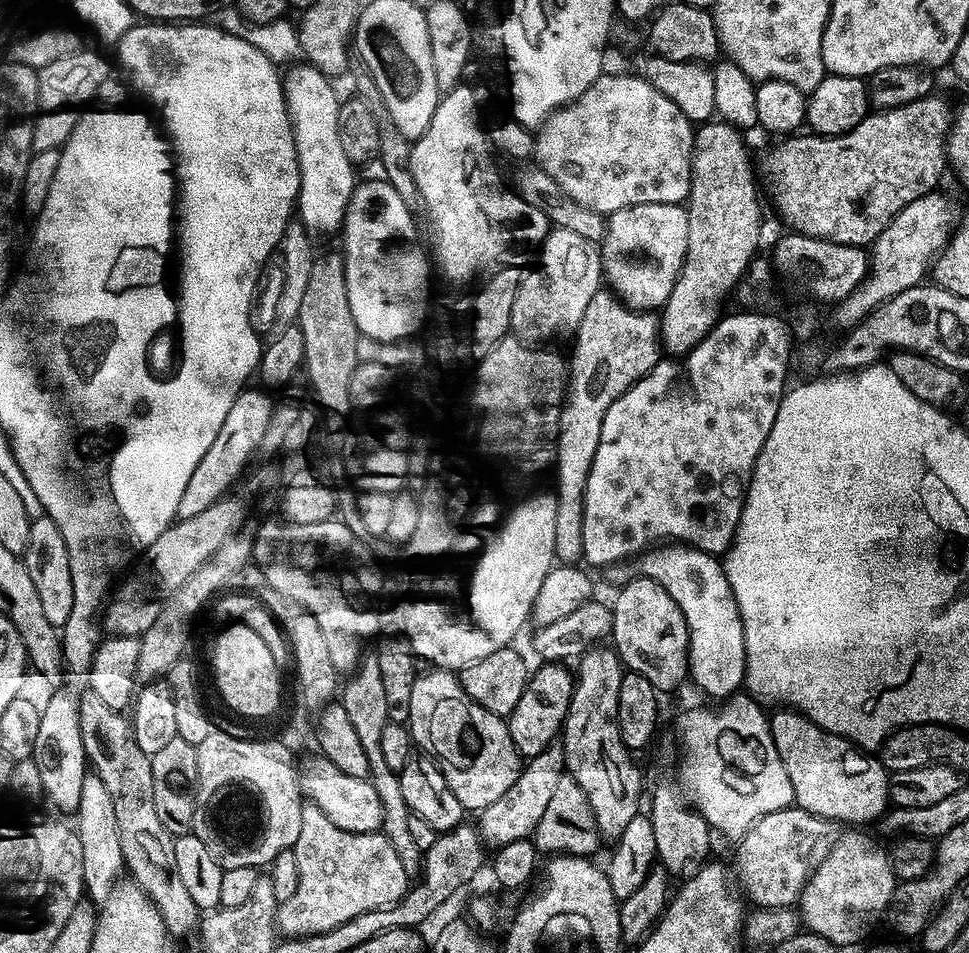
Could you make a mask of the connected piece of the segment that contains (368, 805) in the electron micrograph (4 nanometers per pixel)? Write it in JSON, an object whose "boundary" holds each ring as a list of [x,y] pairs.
{"boundary":[[[323,754],[308,756],[298,764],[300,774],[300,790],[305,801],[311,802],[338,826],[338,830],[351,832],[378,832],[384,822],[382,802],[378,802],[378,794],[374,791],[371,779],[350,778],[350,774],[342,774],[334,762],[327,760]]]}

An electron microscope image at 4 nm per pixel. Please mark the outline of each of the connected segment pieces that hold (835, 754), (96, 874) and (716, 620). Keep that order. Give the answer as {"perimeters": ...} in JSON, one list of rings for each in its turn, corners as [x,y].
{"perimeters":[[[[780,710],[780,712],[775,717],[774,715],[770,720],[770,727],[772,729],[772,737],[774,738],[774,750],[778,750],[778,758],[782,758],[782,766],[786,766],[786,778],[790,778],[790,786],[792,787],[792,798],[795,807],[804,808],[810,814],[815,816],[820,816],[822,819],[829,822],[835,822],[835,820],[845,820],[845,825],[848,826],[868,826],[868,824],[873,820],[873,822],[879,821],[883,817],[884,813],[889,811],[890,801],[888,795],[888,785],[890,773],[883,764],[880,763],[879,759],[875,755],[869,754],[864,750],[857,750],[855,747],[850,746],[849,741],[845,740],[843,736],[838,734],[830,734],[826,730],[821,728],[814,723],[810,718],[806,718],[803,714],[795,710]]],[[[95,772],[87,773],[83,778],[76,819],[76,829],[82,842],[85,891],[93,903],[103,904],[115,888],[118,874],[123,873],[125,859],[121,850],[114,801]]],[[[675,542],[653,547],[645,551],[640,560],[639,575],[648,576],[658,586],[662,586],[678,602],[682,618],[686,618],[688,627],[688,671],[691,683],[696,683],[708,696],[727,698],[741,691],[744,682],[744,635],[740,611],[736,606],[732,591],[728,588],[728,579],[723,563],[713,553],[689,548],[686,544]]]]}

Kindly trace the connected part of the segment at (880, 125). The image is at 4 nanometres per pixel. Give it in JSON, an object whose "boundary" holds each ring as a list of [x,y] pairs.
{"boundary":[[[937,95],[925,96],[923,100],[915,100],[909,104],[903,104],[897,108],[891,108],[885,112],[876,110],[865,116],[858,126],[854,126],[846,134],[841,136],[818,136],[815,134],[796,134],[785,139],[764,160],[764,168],[768,171],[768,180],[772,183],[772,200],[776,203],[776,212],[789,224],[793,233],[802,236],[813,236],[819,240],[833,240],[835,244],[854,244],[857,246],[871,245],[873,240],[882,234],[882,230],[898,215],[910,202],[914,202],[920,196],[927,196],[933,191],[932,188],[940,180],[944,168],[946,172],[946,137],[950,127],[950,116],[944,113]]]}

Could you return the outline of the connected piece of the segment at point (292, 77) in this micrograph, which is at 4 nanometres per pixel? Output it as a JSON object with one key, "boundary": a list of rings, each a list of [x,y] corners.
{"boundary":[[[306,66],[306,68],[294,68],[289,73],[286,72],[284,76],[284,100],[287,102],[288,116],[291,118],[292,128],[295,130],[295,144],[296,153],[299,158],[299,170],[300,170],[300,188],[299,194],[297,196],[297,207],[296,214],[300,221],[300,224],[307,231],[309,239],[318,240],[324,236],[330,236],[335,231],[336,233],[343,227],[344,215],[347,212],[349,199],[352,197],[353,190],[358,183],[358,176],[356,177],[354,172],[356,172],[356,166],[352,164],[346,155],[346,150],[343,149],[342,136],[341,136],[341,126],[340,126],[340,106],[341,99],[338,98],[335,88],[332,86],[333,81],[323,75],[319,69],[313,66]]]}

